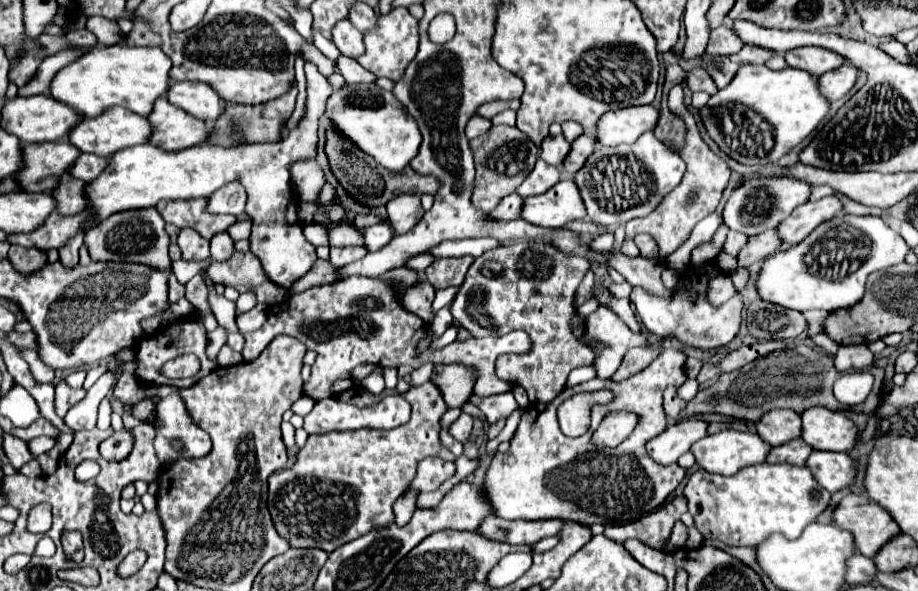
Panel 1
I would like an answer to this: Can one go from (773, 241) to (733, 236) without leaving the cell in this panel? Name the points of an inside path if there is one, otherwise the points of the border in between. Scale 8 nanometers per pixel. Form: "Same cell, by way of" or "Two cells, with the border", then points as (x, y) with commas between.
Two cells, with the border (736, 258), (738, 256), (738, 253), (740, 252), (740, 249), (743, 249), (743, 246), (748, 242), (749, 238)

